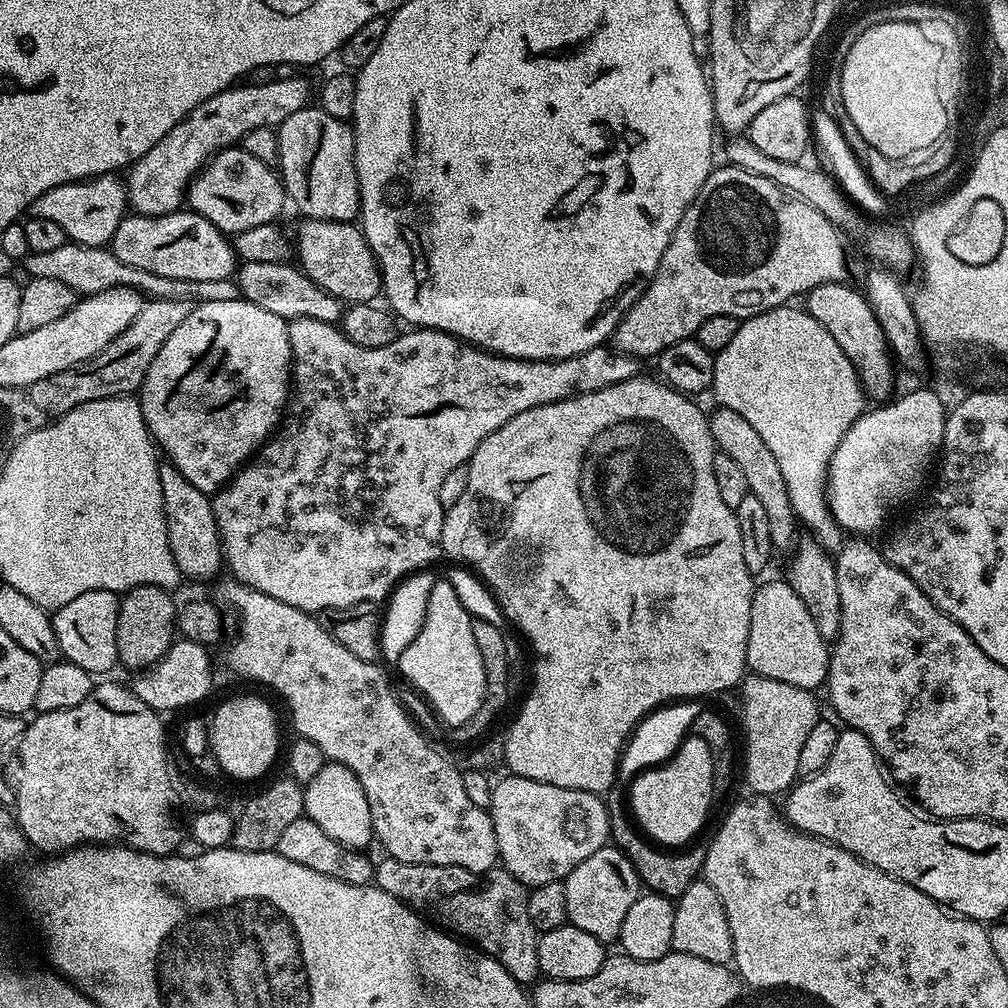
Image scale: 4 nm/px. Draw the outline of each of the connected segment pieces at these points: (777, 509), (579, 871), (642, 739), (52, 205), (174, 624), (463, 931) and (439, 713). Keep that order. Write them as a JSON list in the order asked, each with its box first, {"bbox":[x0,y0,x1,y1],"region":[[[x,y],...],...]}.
[{"bbox":[708,406,798,549],"region":[[[723,406],[717,409],[716,413],[708,416],[712,441],[716,443],[719,451],[730,454],[730,458],[734,458],[734,462],[744,471],[749,493],[754,498],[758,498],[758,502],[762,502],[762,507],[766,510],[766,518],[770,521],[773,549],[788,547],[791,549],[798,540],[798,535],[796,536],[798,521],[790,504],[790,493],[786,490],[786,482],[782,479],[782,470],[779,469],[774,454],[770,454],[766,442],[762,442],[761,436],[758,435],[758,430],[754,430],[754,426],[750,426],[750,422],[742,418],[742,414]]]},{"bbox":[564,846,642,946],"region":[[[615,846],[599,848],[590,858],[583,860],[564,881],[566,890],[566,914],[568,923],[578,930],[586,930],[605,946],[619,941],[622,921],[630,906],[642,895],[642,885],[634,866]]]},{"bbox":[616,692,709,781],"region":[[[684,692],[684,696],[664,696],[662,700],[656,700],[652,708],[644,708],[632,724],[628,724],[628,732],[624,732],[624,740],[621,740],[620,748],[616,748],[616,767],[621,781],[631,781],[637,774],[655,766],[663,764],[677,748],[681,740],[689,735],[689,728],[692,720],[706,708],[706,701],[709,699],[705,692]]]},{"bbox":[30,174,129,248],"region":[[[109,174],[54,186],[46,190],[46,194],[34,198],[30,212],[33,216],[62,226],[65,237],[71,243],[102,248],[111,241],[114,230],[118,230],[129,208],[125,181],[119,175]]]},{"bbox":[118,584,178,669],"region":[[[153,584],[131,588],[120,596],[118,610],[118,661],[128,668],[151,669],[168,653],[170,646],[178,636],[178,604],[172,601],[173,593],[167,588],[159,588]]]},{"bbox":[374,855,541,986],"region":[[[385,855],[384,860],[374,864],[374,883],[376,887],[386,890],[394,898],[408,905],[414,912],[423,914],[431,923],[471,942],[481,952],[488,953],[502,962],[506,970],[517,982],[525,986],[537,983],[541,975],[538,966],[538,933],[530,922],[528,913],[529,889],[519,884],[512,875],[497,866],[483,874],[471,872],[458,866],[438,866],[437,864],[419,864],[418,862],[398,862],[398,858]]]},{"bbox":[398,578,484,725],"region":[[[437,578],[430,586],[430,599],[426,601],[426,618],[414,642],[402,650],[398,667],[407,682],[431,705],[433,712],[446,725],[465,724],[484,701],[484,667],[482,654],[474,642],[474,617],[462,606],[458,590],[447,578]]]}]

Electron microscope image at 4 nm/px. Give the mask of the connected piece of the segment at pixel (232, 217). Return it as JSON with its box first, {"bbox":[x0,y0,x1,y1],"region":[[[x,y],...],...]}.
{"bbox":[186,146,286,234],"region":[[[233,146],[217,152],[211,161],[196,173],[188,186],[186,204],[191,211],[214,222],[220,232],[235,234],[242,230],[254,230],[254,226],[273,223],[277,219],[276,215],[283,210],[284,204],[286,208],[286,193],[273,165],[254,158],[254,154],[250,154],[243,146]]]}

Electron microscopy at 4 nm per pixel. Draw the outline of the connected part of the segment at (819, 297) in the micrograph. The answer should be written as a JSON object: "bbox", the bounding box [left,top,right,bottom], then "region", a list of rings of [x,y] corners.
{"bbox":[802,282,894,402],"region":[[[826,282],[822,286],[814,286],[803,297],[802,304],[806,311],[824,327],[826,334],[830,334],[834,338],[834,342],[838,342],[838,346],[842,346],[846,358],[850,358],[854,370],[860,375],[860,384],[863,385],[865,393],[869,397],[877,396],[877,401],[884,402],[893,395],[892,364],[894,365],[894,360],[890,355],[882,326],[878,322],[878,318],[874,318],[874,310],[868,305],[863,291],[859,287],[851,288],[850,285],[851,283],[848,282],[842,284]]]}

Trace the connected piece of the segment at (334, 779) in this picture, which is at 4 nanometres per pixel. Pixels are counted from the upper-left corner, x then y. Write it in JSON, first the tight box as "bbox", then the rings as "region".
{"bbox":[304,762,374,850],"region":[[[325,762],[322,770],[310,778],[304,789],[304,815],[308,816],[318,826],[318,830],[326,830],[334,842],[343,848],[353,850],[367,849],[368,843],[373,843],[374,833],[370,818],[370,802],[366,790],[362,790],[362,782],[344,764]]]}

